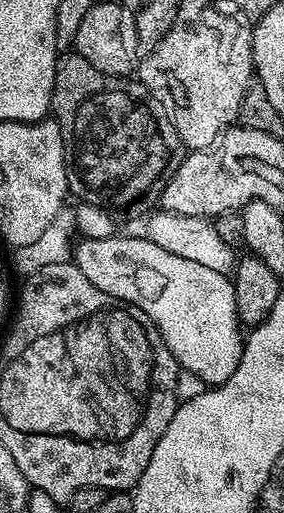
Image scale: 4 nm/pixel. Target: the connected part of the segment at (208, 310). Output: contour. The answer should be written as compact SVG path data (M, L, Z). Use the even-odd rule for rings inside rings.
M118 234L102 240L78 239L75 263L103 294L143 310L143 314L155 322L166 346L184 371L195 373L207 386L227 382L227 378L235 374L243 340L240 335L237 337L235 290L226 273L179 258L179 254L155 246L155 242L141 234Z

